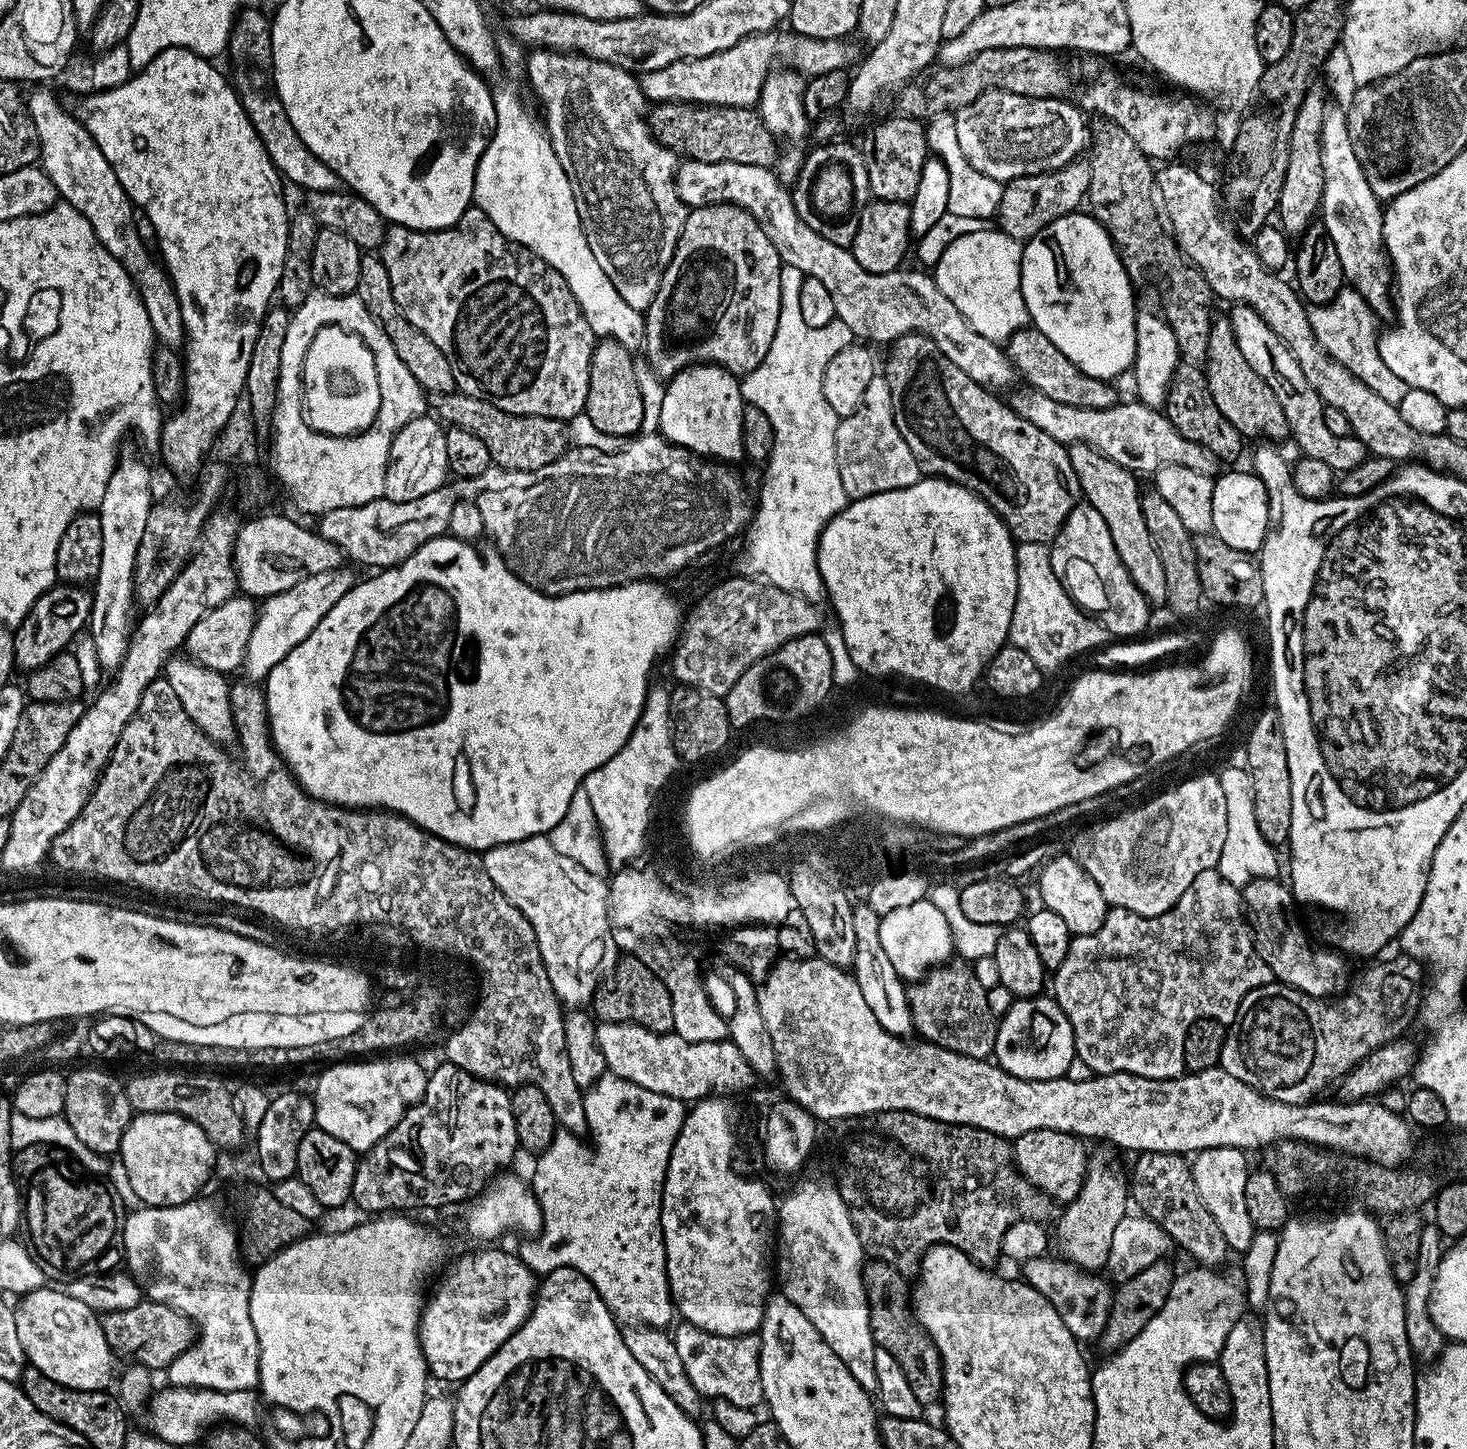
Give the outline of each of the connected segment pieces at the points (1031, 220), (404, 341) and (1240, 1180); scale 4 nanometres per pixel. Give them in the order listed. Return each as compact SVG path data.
M1084 158L1071 160L1053 172L1019 176L1004 184L1002 200L998 202L994 217L995 223L1010 238L1027 242L1034 234L1038 234L1038 230L1050 226L1050 222L1077 211L1085 203L1089 186L1090 163Z
M364 254L362 255L362 266L358 269L358 286L355 290L355 296L370 310L370 314L386 330L386 338L394 345L394 351L397 352L398 358L402 358L406 370L414 374L414 378L419 382L420 387L428 394L443 394L445 392L457 391L454 382L454 370L450 370L450 362L446 362L446 354L402 314L398 302L394 302L394 286L390 286L390 274L386 271L386 266L380 261L379 255Z
M1203 1148L1191 1157L1190 1167L1198 1198L1214 1214L1214 1222L1222 1230L1229 1249L1233 1253L1243 1254L1255 1239L1258 1229L1252 1224L1249 1211L1246 1210L1245 1187L1250 1165L1243 1151L1238 1148Z

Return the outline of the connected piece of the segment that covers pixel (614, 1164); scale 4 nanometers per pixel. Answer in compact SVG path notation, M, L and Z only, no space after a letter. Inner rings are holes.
M605 1074L594 1082L592 1087L584 1092L584 1109L586 1110L586 1122L588 1132L592 1140L596 1143L596 1149L591 1152L589 1145L585 1143L579 1135L574 1134L574 1142L577 1142L576 1160L543 1160L537 1155L534 1160L536 1169L532 1172L530 1187L536 1193L536 1200L540 1203L540 1213L544 1219L544 1227L540 1229L535 1238L528 1238L521 1248L518 1248L518 1255L522 1263L532 1271L533 1274L547 1274L559 1268L573 1268L584 1275L598 1290L600 1297L606 1302L606 1306L612 1311L612 1315L620 1322L639 1322L648 1328L667 1329L673 1323L672 1316L677 1315L675 1304L672 1303L672 1291L668 1281L668 1271L666 1270L666 1246L664 1245L664 1235L662 1234L662 1198L664 1197L664 1179L666 1178L666 1166L670 1162L670 1154L674 1142L684 1125L686 1115L685 1101L658 1094L654 1090L646 1090L646 1086L638 1086L626 1078L618 1078L611 1074Z

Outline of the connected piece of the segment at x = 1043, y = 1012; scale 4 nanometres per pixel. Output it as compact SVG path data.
M1041 994L1031 998L1013 999L1010 1010L999 1017L996 1025L995 1063L1003 1072L1023 1080L1058 1080L1068 1075L1070 1062L1076 1059L1074 1034L1066 1014L1060 1009L1051 995Z

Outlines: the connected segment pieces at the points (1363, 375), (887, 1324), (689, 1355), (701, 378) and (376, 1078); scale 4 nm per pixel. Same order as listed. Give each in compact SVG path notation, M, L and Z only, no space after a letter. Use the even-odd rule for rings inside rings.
M1351 286L1341 288L1328 304L1311 305L1308 311L1315 338L1336 361L1346 366L1370 390L1381 395L1386 402L1399 405L1409 390L1408 384L1391 371L1382 361L1379 345L1378 318L1369 304Z
M869 1259L864 1265L862 1282L866 1290L870 1330L877 1348L886 1350L886 1354L891 1354L898 1366L902 1366L902 1374L906 1374L906 1382L910 1382L914 1394L918 1394L921 1405L928 1406L935 1400L937 1403L944 1391L944 1367L938 1346L934 1346L926 1330L920 1327L912 1314L909 1281L890 1263Z
M687 1322L675 1325L674 1339L678 1358L682 1358L682 1367L686 1370L686 1378L698 1390L701 1397L726 1399L734 1406L755 1410L761 1407L762 1378L760 1377L760 1341L755 1335L719 1336L713 1332L702 1330Z
M691 364L677 372L667 381L668 389L660 400L659 435L680 448L691 448L697 456L711 458L717 462L736 462L745 459L742 442L742 414L746 407L744 395L740 392L740 380L733 373L716 364Z
M402 1054L389 1055L389 1060L364 1058L359 1061L361 1064L336 1062L326 1067L316 1080L315 1127L334 1134L334 1138L346 1142L358 1154L370 1151L383 1136L390 1134L406 1110L422 1098L429 1078L418 1061L398 1055Z

